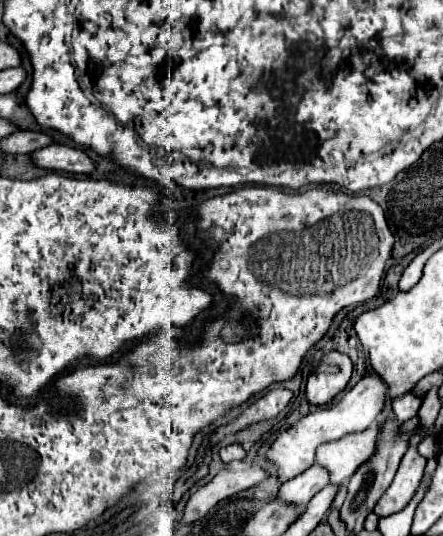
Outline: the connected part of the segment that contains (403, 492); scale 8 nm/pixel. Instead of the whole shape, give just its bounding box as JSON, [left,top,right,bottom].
[373,438,427,516]

